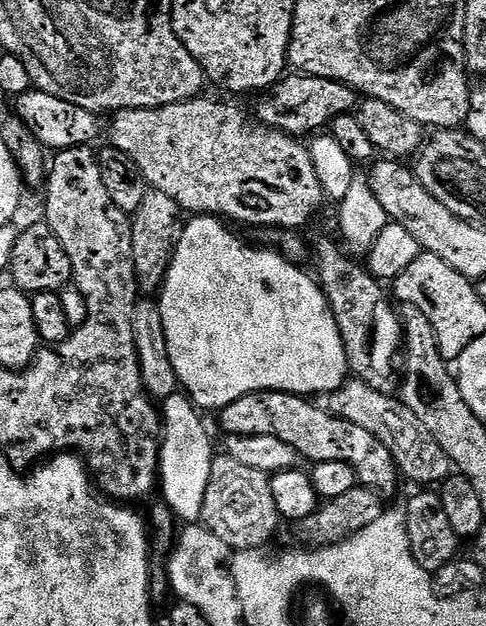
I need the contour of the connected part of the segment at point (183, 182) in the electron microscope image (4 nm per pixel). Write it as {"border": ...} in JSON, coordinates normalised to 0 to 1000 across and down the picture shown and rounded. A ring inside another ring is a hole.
{"border":[[[428,152],[325,174],[245,177],[230,182],[226,193],[233,195],[220,200],[220,219],[224,212],[230,236],[261,246],[298,281],[300,292],[360,318],[383,342],[436,343],[473,355],[498,353],[504,359],[611,369],[658,337],[660,326],[671,326],[648,260],[640,260],[634,236],[613,220],[527,192],[510,193],[500,176],[436,161]]]}

